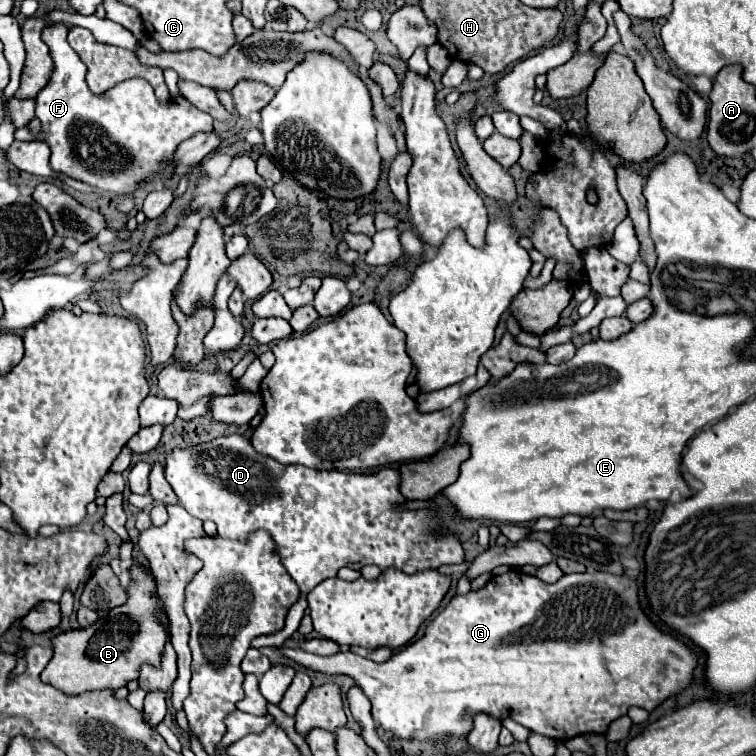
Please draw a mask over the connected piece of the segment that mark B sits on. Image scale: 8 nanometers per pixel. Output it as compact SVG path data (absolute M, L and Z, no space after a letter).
M138 564L130 568L130 586L128 602L112 610L106 618L100 618L98 624L64 632L54 638L54 656L42 672L42 680L54 688L64 690L66 694L80 694L86 690L102 688L120 688L130 680L138 678L142 662L152 666L160 664L160 650L168 638L164 626L156 622L156 606L162 608L162 602L156 592L156 580Z

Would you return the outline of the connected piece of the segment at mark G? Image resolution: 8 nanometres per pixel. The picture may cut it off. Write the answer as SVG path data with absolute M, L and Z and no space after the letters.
M508 570L502 576L494 576L480 590L470 590L468 594L454 596L450 600L450 604L428 624L426 634L416 644L410 644L410 646L398 650L390 660L386 660L382 664L376 664L368 658L360 658L352 652L338 652L338 654L332 654L332 656L316 656L316 654L304 652L300 648L280 648L280 654L294 660L296 664L312 670L312 672L352 676L356 680L356 684L364 690L368 700L372 702L372 716L384 730L396 734L398 738L418 738L422 742L438 740L438 738L444 738L444 736L466 736L468 730L472 730L474 714L480 714L480 712L492 714L494 718L500 718L500 720L512 716L518 724L526 726L528 730L538 732L538 734L548 736L548 738L554 738L554 740L560 740L560 742L574 738L574 736L604 734L608 730L610 722L624 716L630 706L638 706L638 708L652 712L656 706L660 706L670 696L676 696L678 692L686 690L692 682L692 672L698 666L698 654L692 648L688 648L676 636L658 628L650 620L650 616L644 614L644 610L640 606L640 598L638 598L636 580L632 580L628 576L612 576L608 572L568 574L568 576L562 576L556 584L546 584L546 582L538 580L536 576L528 576L528 574L518 572L518 570Z

